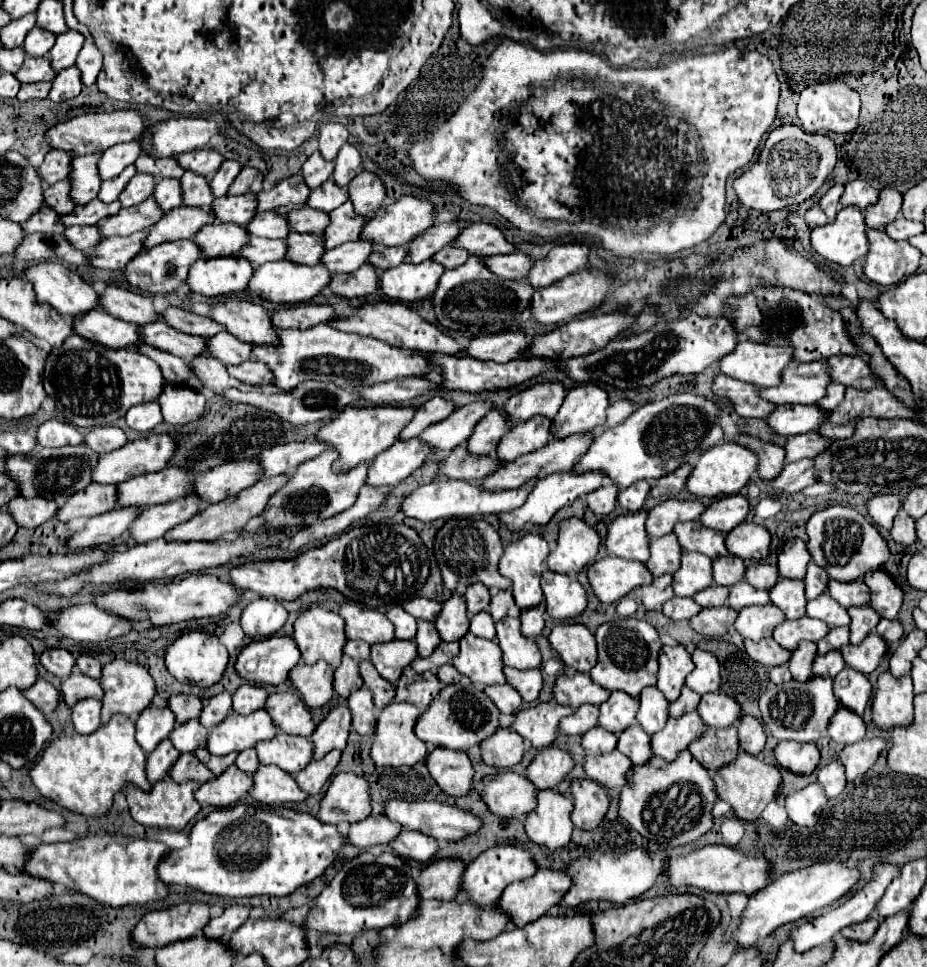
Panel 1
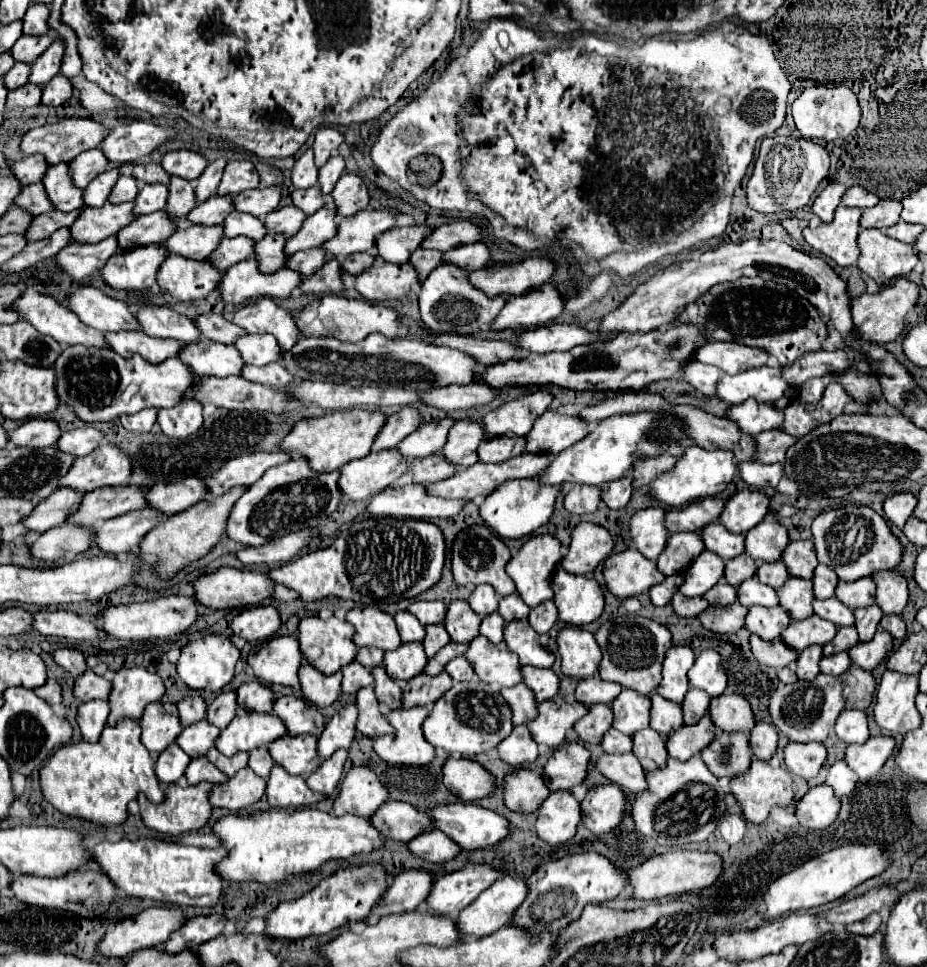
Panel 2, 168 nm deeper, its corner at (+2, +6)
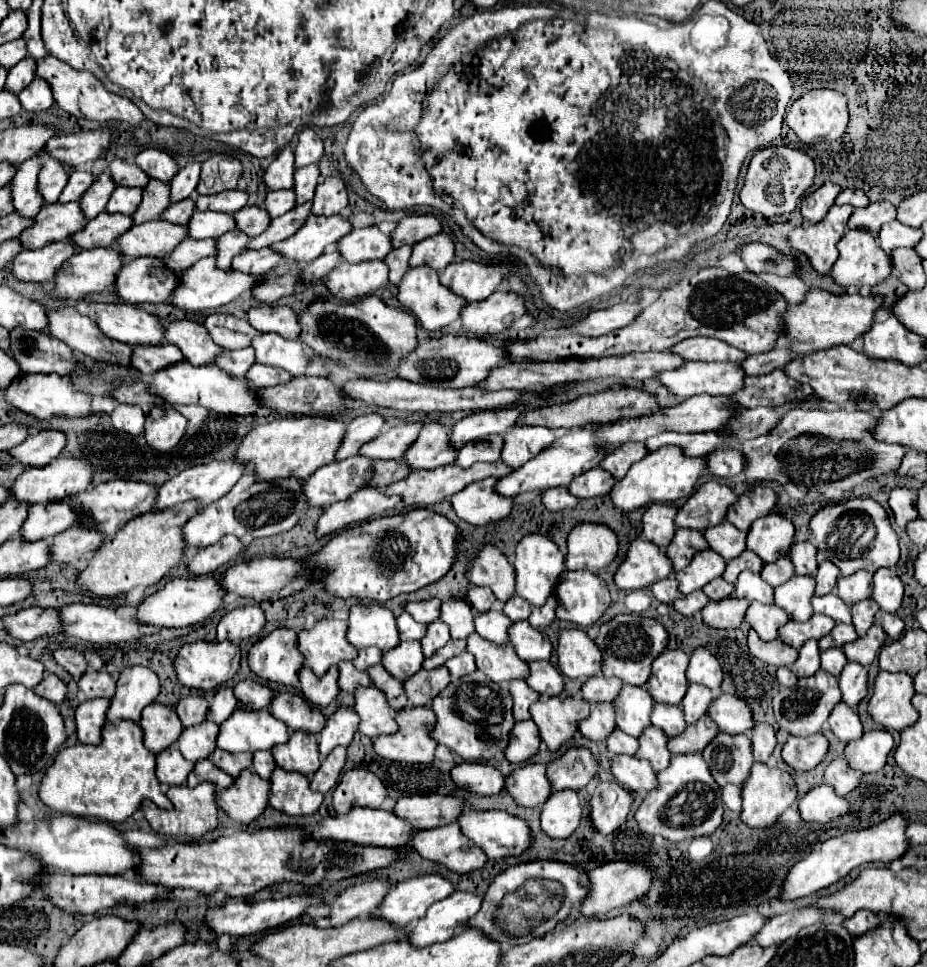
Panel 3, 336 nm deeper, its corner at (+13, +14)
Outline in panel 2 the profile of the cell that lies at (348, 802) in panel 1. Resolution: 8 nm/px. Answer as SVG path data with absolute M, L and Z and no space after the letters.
M351 768L333 800L333 812L337 816L357 814L369 818L383 802L387 802L387 790L375 772L369 768Z

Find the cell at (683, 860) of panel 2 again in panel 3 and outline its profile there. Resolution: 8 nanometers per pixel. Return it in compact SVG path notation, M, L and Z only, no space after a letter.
M628 862L602 864L602 866L590 870L588 878L590 878L590 890L588 890L588 896L580 904L580 912L586 918L600 918L614 908L630 904L632 900L644 896L652 884L652 876L644 866L636 866L636 864L628 864Z

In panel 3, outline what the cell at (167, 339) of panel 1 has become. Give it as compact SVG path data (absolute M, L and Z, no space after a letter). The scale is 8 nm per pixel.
M242 348L242 350L224 350L222 356L218 356L218 366L226 370L234 378L242 378L250 366L256 364L254 358L254 348Z

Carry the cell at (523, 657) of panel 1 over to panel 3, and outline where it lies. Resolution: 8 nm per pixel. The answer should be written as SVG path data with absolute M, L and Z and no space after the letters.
M526 620L514 622L510 626L510 642L514 644L518 656L524 662L534 662L534 660L550 660L552 656L552 642L548 636L536 628L532 628Z

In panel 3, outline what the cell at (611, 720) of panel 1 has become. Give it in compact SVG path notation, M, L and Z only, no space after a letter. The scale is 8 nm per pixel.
M624 686L620 696L614 700L618 728L634 738L640 738L642 732L650 726L652 706L654 706L654 700L644 688Z

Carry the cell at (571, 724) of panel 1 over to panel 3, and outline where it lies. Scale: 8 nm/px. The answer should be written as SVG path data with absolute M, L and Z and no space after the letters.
M594 704L590 718L580 722L580 732L582 736L590 740L606 740L612 730L616 730L616 718L614 718L614 706L612 704Z

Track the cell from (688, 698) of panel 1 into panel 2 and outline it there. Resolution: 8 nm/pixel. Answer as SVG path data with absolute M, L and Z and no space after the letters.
M689 688L685 694L685 702L681 704L685 724L695 724L705 714L705 710L709 708L709 700L711 700L711 696L705 694L703 690Z

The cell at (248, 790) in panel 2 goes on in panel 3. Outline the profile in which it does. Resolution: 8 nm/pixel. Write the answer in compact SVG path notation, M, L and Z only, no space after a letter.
M244 770L240 774L240 778L236 778L236 782L226 788L226 790L218 790L218 806L238 824L250 824L254 822L268 806L268 794L270 794L270 782L262 780L258 774L254 774L252 770Z

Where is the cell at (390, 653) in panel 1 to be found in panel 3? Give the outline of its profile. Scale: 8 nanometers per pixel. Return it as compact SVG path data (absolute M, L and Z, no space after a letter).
M402 642L394 650L386 652L382 658L382 666L398 680L412 678L424 662L424 654L420 648L420 642Z

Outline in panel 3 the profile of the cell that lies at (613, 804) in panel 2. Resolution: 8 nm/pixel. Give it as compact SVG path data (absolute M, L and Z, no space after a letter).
M602 782L598 784L592 802L590 802L590 816L592 816L592 824L596 826L598 832L602 834L610 834L614 830L618 830L620 826L624 826L630 808L632 808L632 794L622 788L616 782Z

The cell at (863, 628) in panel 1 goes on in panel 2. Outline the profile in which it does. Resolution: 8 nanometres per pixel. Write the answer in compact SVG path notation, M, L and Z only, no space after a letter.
M871 604L867 608L857 608L855 612L855 628L859 632L859 642L869 642L877 630L879 620L883 618L883 612L877 604Z

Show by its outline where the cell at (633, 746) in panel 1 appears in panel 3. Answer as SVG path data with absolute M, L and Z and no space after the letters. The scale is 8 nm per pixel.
M650 726L650 728L638 738L640 748L638 748L638 752L636 752L636 758L648 760L656 772L664 770L666 766L670 766L670 758L672 758L670 750L668 750L668 740L670 740L670 738L668 738L662 730L658 730L656 726Z

